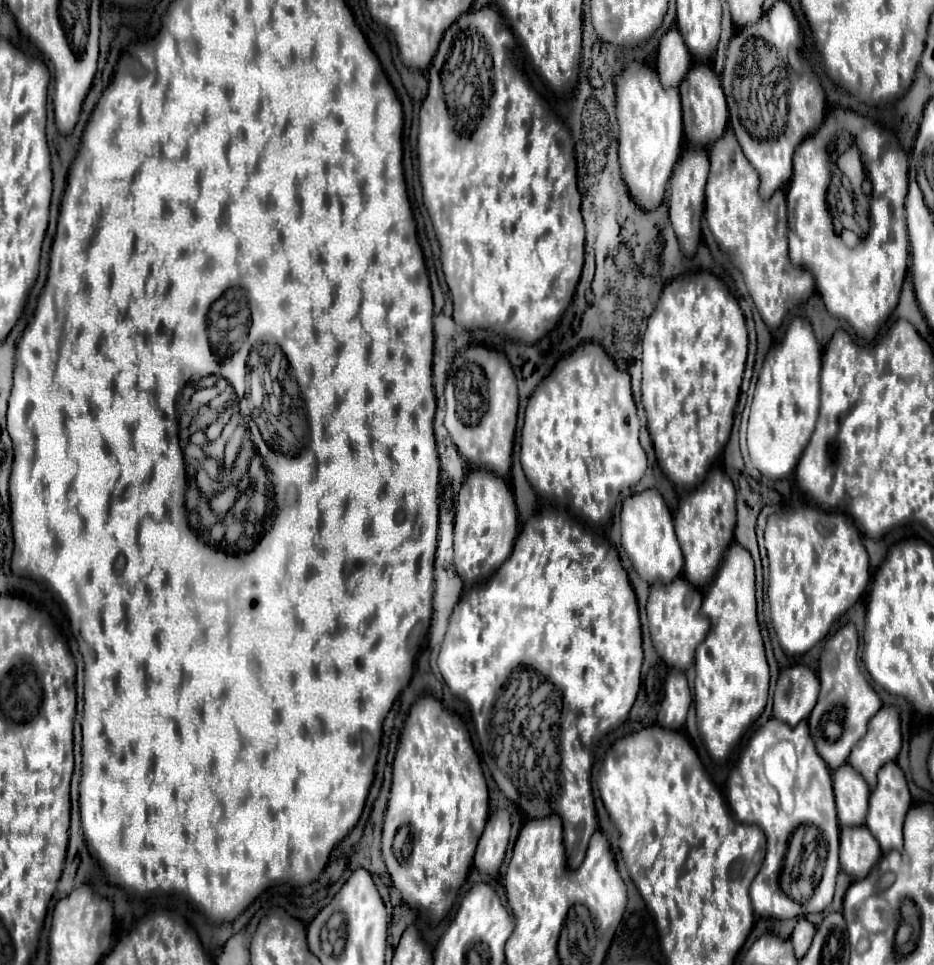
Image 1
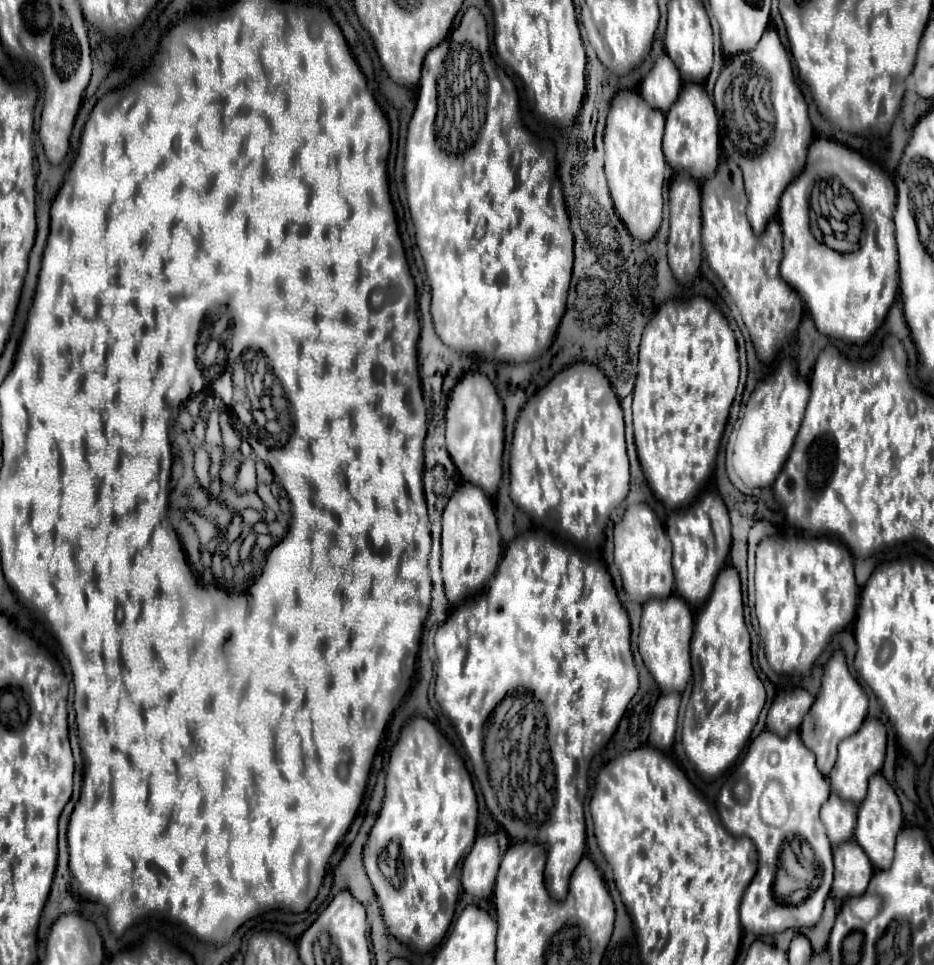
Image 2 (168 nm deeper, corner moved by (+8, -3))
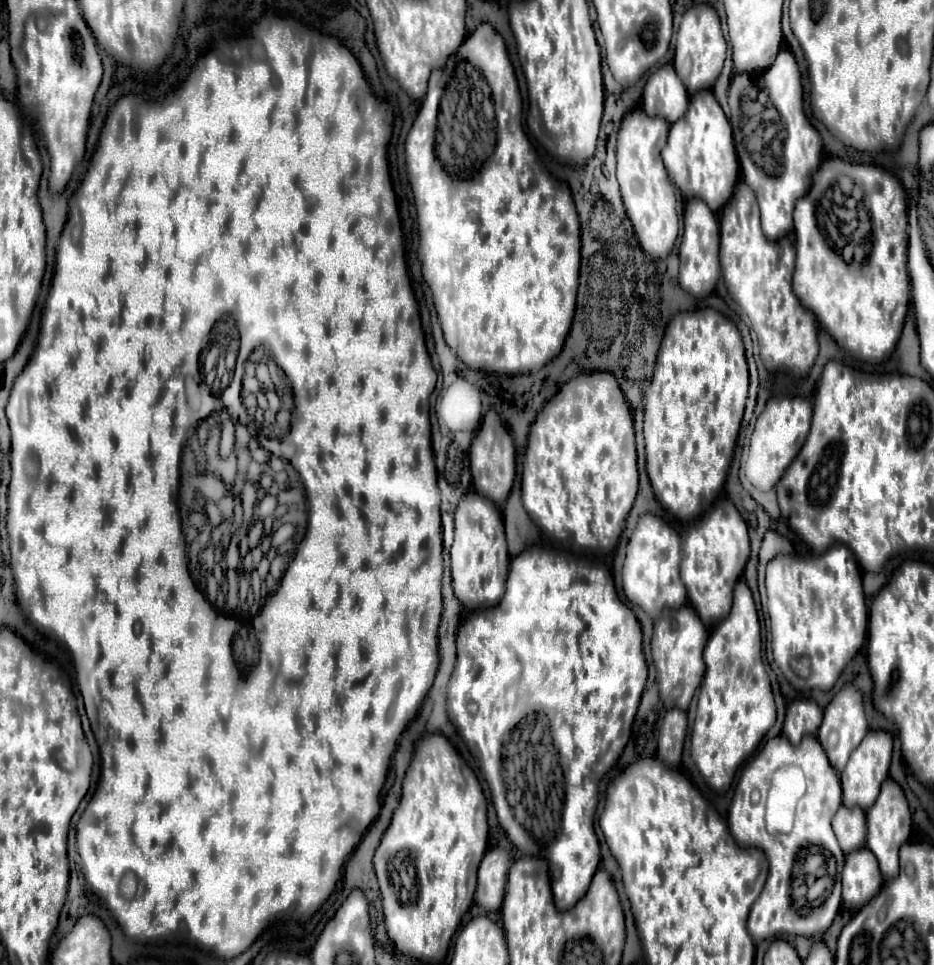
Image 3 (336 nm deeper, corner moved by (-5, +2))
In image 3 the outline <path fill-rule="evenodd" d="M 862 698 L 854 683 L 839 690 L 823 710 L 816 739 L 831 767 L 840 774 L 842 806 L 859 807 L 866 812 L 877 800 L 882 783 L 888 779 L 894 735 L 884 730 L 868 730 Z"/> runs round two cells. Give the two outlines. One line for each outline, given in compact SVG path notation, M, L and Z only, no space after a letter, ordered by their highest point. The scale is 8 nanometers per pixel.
M850 683L839 690L823 710L822 723L816 739L819 740L824 754L827 754L831 767L838 773L847 766L851 753L859 746L859 743L862 743L863 738L868 733L868 722L862 698L857 686Z
M868 730L862 743L851 753L847 766L840 771L842 806L848 809L859 807L866 812L879 796L882 783L888 779L893 751L894 735L884 730Z

